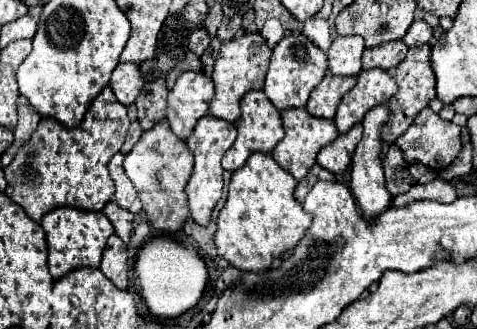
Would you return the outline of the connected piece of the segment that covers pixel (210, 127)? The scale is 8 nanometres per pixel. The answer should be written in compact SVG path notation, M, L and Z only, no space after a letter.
M214 116L200 118L196 122L194 132L186 140L190 152L194 154L194 170L186 184L186 194L188 194L188 202L190 202L190 214L192 214L194 222L198 222L202 226L208 224L210 214L222 196L222 172L224 170L220 166L220 160L222 160L224 152L234 144L234 140L236 140L236 126L232 122L218 120Z

